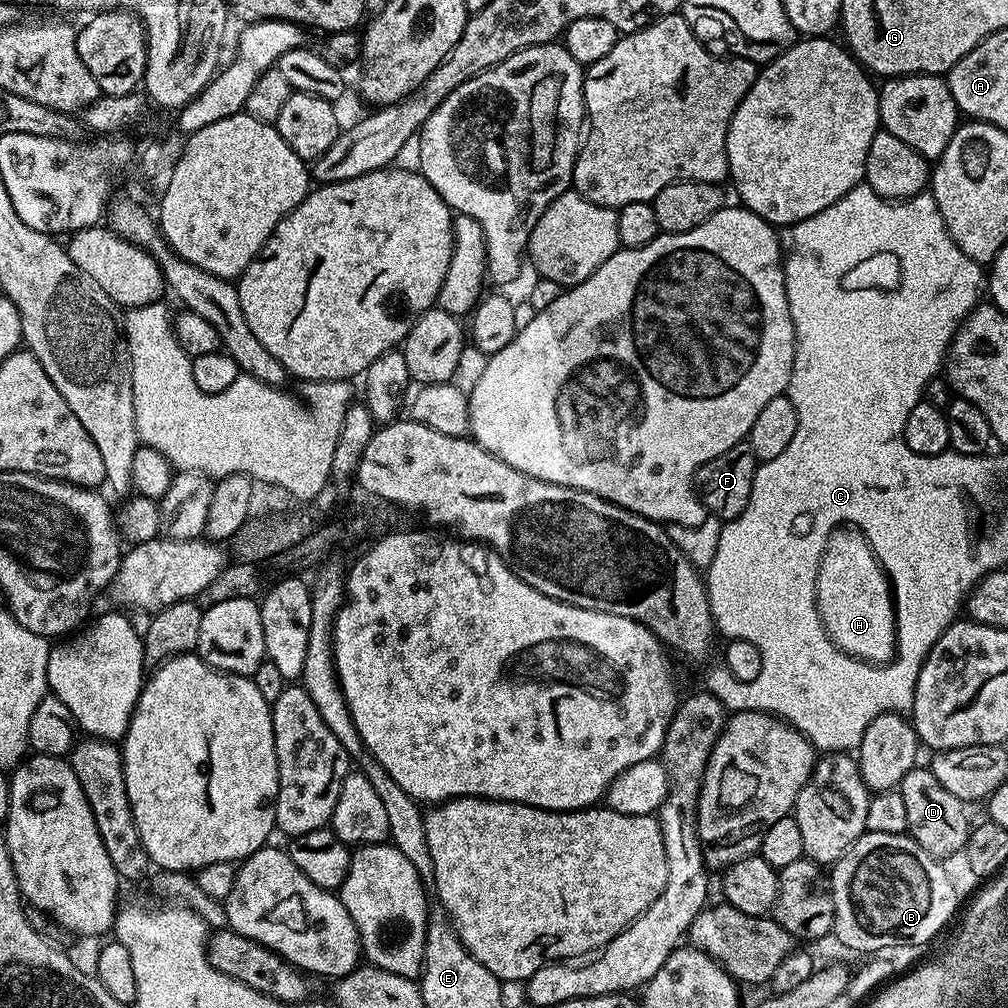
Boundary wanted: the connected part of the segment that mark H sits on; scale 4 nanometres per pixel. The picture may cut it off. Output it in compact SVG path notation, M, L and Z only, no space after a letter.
M841 526L836 528L830 534L830 538L824 547L824 553L818 566L816 575L816 609L820 615L820 621L824 623L824 628L828 632L829 638L836 644L837 648L856 657L857 660L866 660L870 664L886 664L896 654L896 606L892 603L892 585L888 582L888 574L884 567L880 565L879 558L872 553L872 547L868 545L868 539L861 532L856 531L851 526Z

